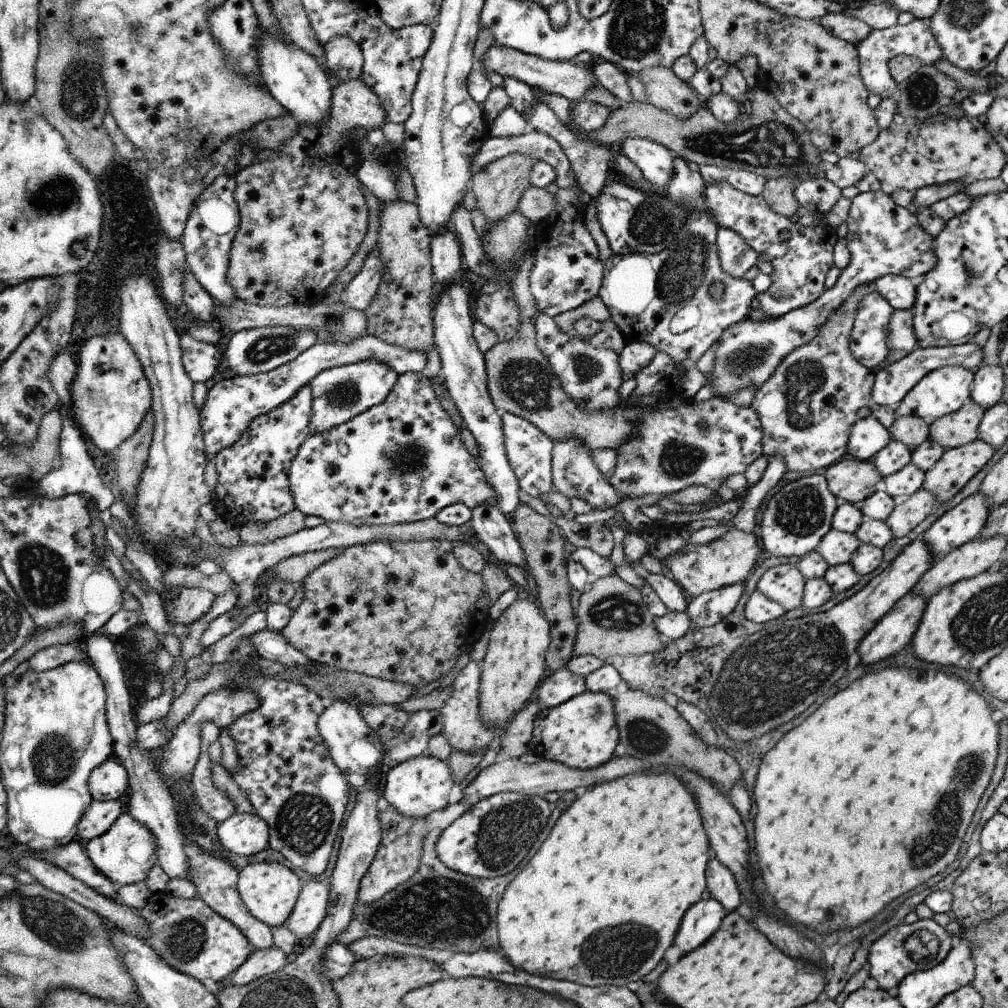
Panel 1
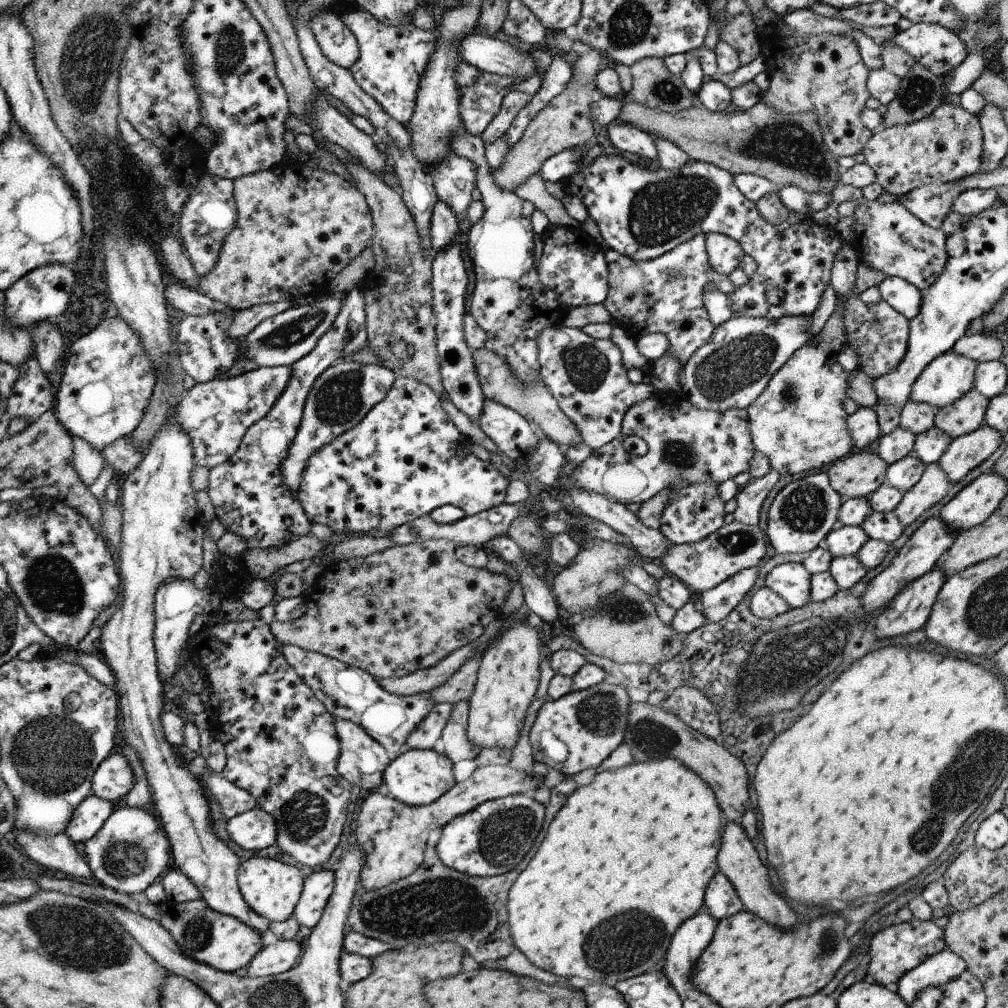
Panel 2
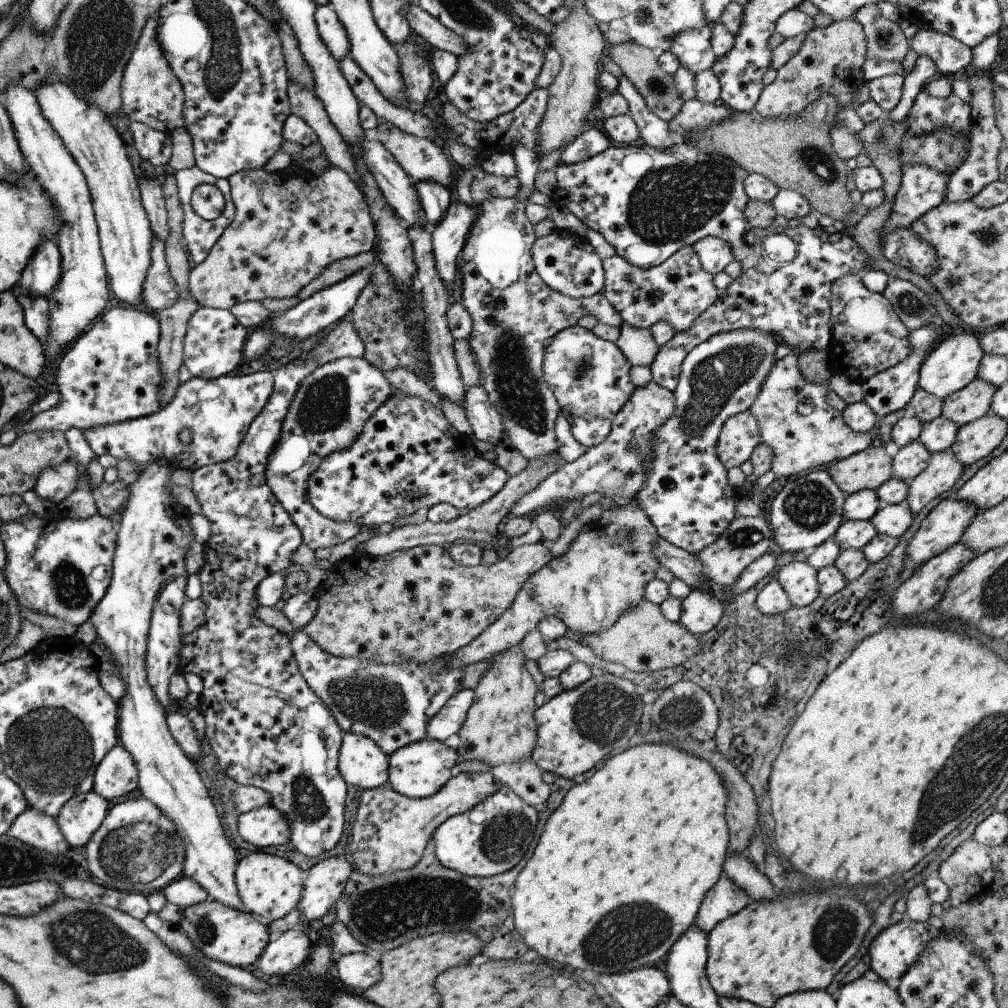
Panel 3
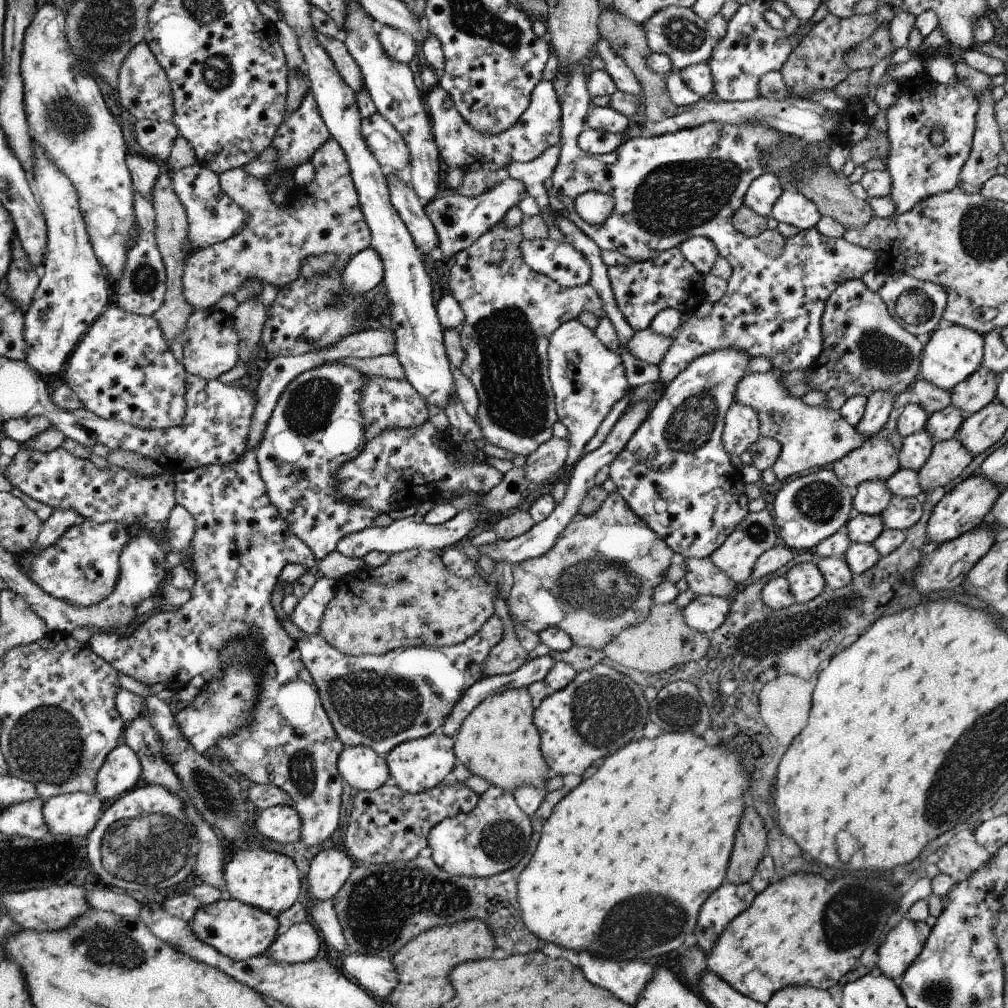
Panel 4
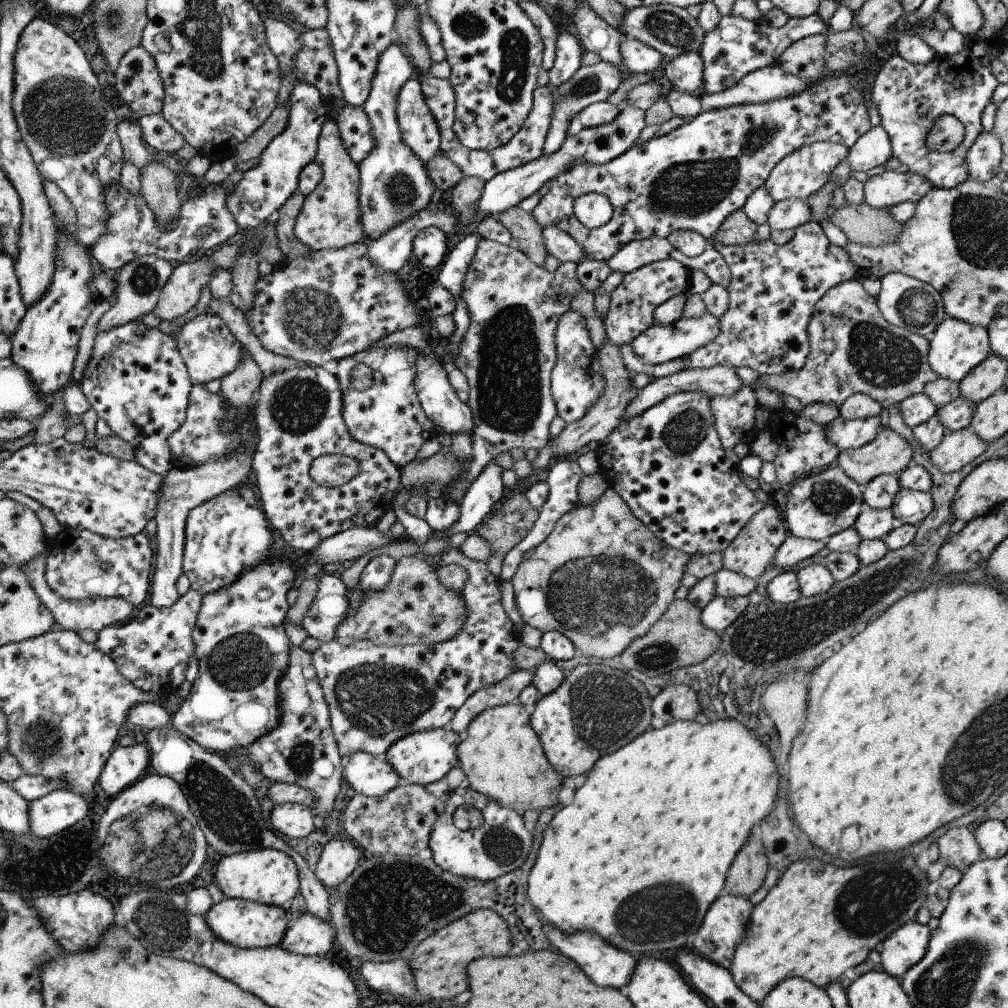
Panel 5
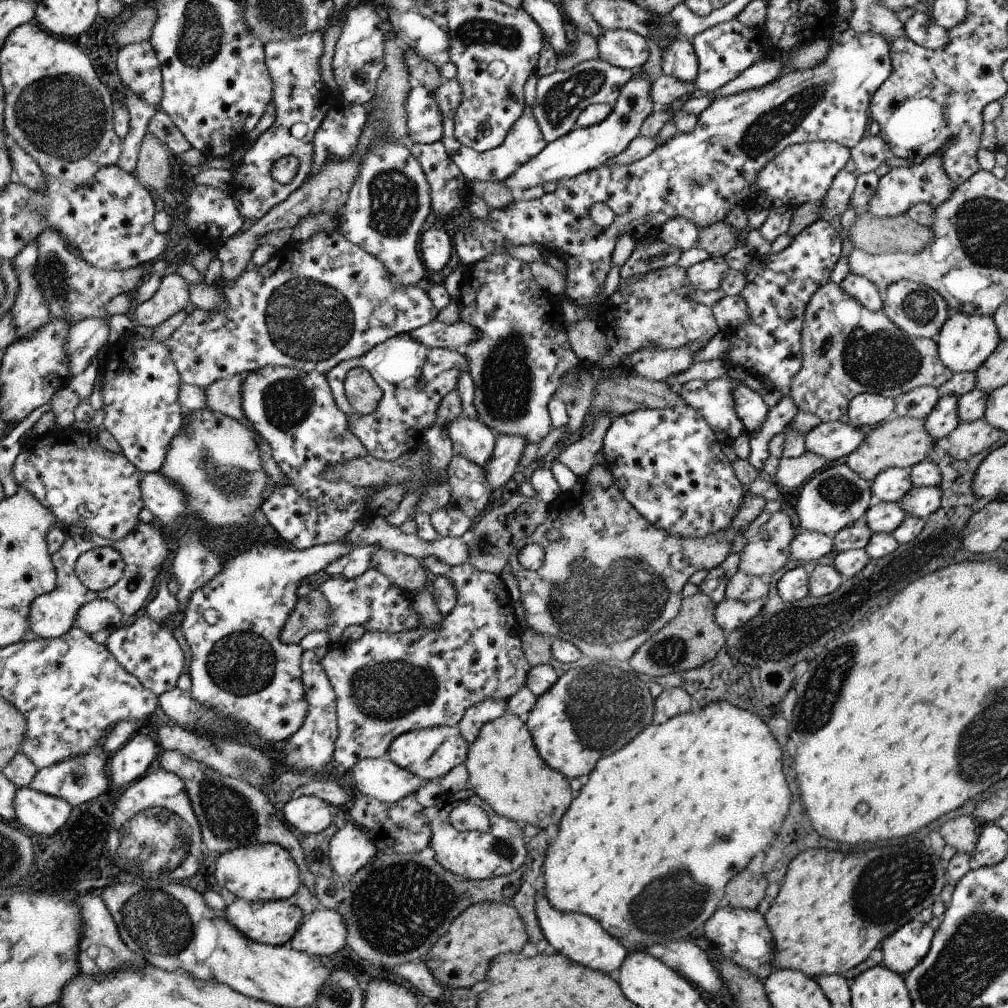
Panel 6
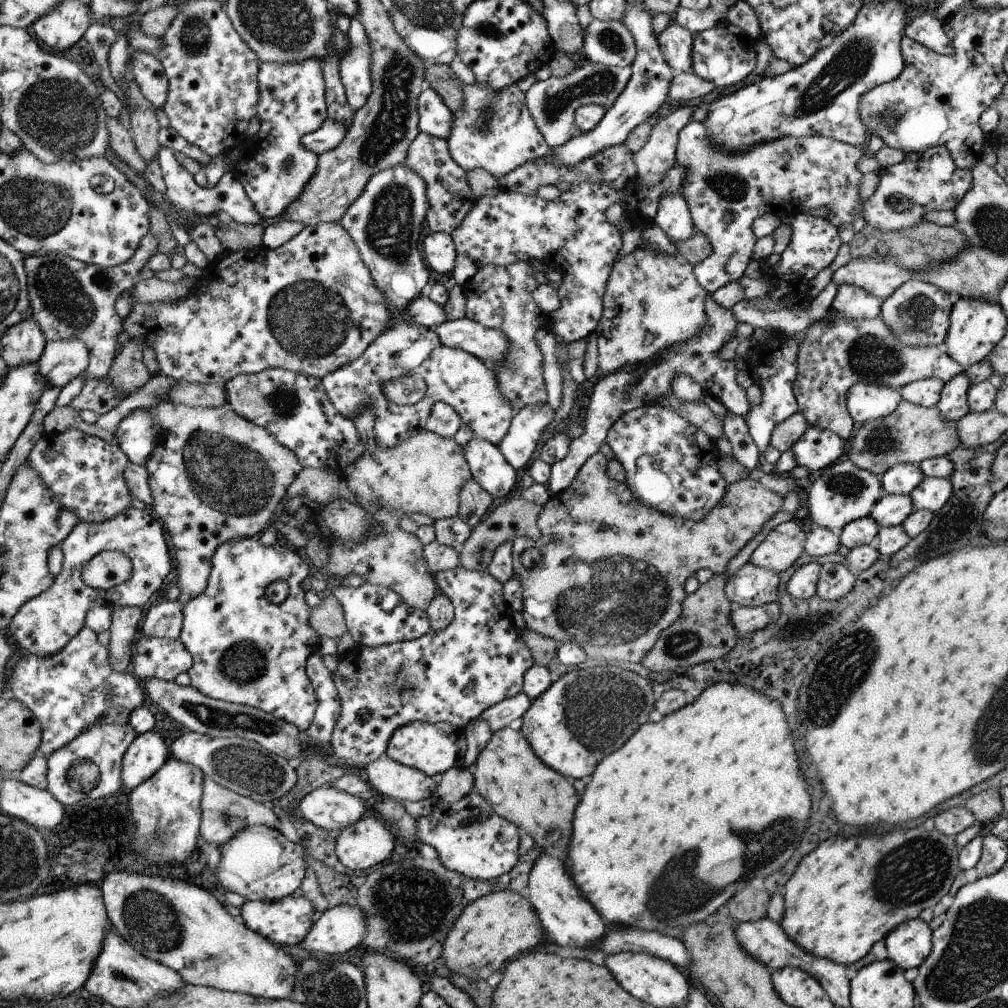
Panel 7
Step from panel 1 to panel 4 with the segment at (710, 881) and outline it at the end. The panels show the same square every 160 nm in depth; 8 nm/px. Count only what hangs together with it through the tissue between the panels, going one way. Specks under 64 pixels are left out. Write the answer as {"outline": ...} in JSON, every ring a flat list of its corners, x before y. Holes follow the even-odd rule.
{"outline":[[725,881,714,890,704,902,697,919,694,936,698,946,706,952,712,952,718,936,724,932,728,922,732,922,738,914,747,910,756,897,756,892,749,882,729,884]]}

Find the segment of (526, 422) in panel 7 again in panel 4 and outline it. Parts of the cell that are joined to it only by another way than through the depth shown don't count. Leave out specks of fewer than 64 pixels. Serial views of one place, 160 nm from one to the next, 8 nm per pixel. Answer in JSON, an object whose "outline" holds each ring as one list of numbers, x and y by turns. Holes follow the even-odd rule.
{"outline":[[474,507,466,508,466,510,458,511,458,514,452,518,449,522,440,525,428,525,427,523,414,522,412,518,404,518,403,520,396,520,388,528,368,527,362,531,348,534,342,541,339,542,337,552,340,552,343,556,367,559,370,553,374,550,377,552,387,553,389,556,396,552,403,552,418,548,418,550,434,550,442,552,450,546,457,546,457,543,464,539,468,532,472,532,477,527,479,521,484,519,481,516,484,508]]}

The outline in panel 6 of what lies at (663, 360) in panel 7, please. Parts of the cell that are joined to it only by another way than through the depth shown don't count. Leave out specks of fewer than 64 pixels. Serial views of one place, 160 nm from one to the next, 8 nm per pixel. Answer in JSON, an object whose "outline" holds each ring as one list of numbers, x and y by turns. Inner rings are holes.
{"outline":[[736,381,736,388,734,388,733,392,736,414,742,420,745,430,749,434,760,430,766,416,768,416,768,412,770,412,764,403,762,394,750,390,743,382]]}

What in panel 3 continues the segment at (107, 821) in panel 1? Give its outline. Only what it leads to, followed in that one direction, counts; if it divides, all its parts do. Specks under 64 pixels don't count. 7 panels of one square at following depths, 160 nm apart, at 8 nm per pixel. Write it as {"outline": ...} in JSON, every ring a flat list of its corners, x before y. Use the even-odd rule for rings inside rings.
{"outline":[[93,790,72,797,56,816,61,833,69,846,86,846,107,818,108,800]]}

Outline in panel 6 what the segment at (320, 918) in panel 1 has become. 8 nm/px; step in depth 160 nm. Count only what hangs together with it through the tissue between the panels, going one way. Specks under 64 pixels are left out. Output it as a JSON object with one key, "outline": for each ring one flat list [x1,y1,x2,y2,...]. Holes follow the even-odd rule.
{"outline":[[347,819,344,823,344,828,330,842,330,864,340,878,348,880,374,858,376,846,362,827]]}

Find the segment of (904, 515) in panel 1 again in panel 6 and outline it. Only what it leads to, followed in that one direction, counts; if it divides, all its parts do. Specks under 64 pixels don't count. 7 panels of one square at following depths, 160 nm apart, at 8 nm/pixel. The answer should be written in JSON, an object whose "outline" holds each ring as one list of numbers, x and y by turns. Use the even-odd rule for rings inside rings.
{"outline":[[984,419,961,422,947,437,950,448,946,454,952,460,968,460,981,451,989,450,999,440,1001,432,988,426]]}

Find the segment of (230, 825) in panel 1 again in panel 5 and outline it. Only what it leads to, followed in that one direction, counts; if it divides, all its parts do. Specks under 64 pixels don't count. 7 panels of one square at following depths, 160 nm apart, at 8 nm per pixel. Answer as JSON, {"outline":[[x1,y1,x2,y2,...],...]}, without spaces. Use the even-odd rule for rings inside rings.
{"outline":[[280,804,270,812,272,830,290,839,300,839,315,832,320,826,313,809,300,804]]}

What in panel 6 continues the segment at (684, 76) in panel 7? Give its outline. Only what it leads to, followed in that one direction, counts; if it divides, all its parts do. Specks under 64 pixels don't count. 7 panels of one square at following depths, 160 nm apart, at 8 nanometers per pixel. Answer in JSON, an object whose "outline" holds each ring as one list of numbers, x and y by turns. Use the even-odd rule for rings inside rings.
{"outline":[[662,74,650,84,650,100,656,108,668,109,682,96,690,97,696,94,698,93,695,82,682,82,674,76]]}

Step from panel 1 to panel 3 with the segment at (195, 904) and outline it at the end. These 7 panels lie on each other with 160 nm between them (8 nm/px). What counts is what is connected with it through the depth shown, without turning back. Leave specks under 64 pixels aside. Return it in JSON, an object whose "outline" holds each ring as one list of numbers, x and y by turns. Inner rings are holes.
{"outline":[[212,898,200,904,185,907,184,918,177,923,181,931,188,936,195,948,204,956,224,962,230,966,252,966,256,964,268,946,266,924,254,920,252,913,241,911]]}

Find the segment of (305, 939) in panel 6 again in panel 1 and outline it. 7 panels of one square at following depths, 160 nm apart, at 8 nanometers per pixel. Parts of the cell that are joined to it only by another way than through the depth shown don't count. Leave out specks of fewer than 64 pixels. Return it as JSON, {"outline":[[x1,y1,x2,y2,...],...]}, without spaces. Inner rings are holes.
{"outline":[[278,947,257,950,238,970,230,982,236,986,247,985,256,979,281,971,286,966,286,953]]}

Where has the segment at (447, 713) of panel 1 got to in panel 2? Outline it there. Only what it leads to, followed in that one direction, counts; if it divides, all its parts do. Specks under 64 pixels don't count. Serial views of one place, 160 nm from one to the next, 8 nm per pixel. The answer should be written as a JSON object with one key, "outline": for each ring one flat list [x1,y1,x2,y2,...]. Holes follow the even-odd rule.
{"outline":[[468,701,454,704,451,718,441,734,442,742,444,742,444,754,453,763,464,759,474,760,482,750,472,741,469,741,465,733,467,731,468,712]]}

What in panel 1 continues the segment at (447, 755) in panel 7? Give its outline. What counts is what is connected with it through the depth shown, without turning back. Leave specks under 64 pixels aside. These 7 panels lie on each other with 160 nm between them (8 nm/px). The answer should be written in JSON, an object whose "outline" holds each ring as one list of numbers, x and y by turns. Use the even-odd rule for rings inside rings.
{"outline":[[426,754,406,759,398,766,382,772,381,789,384,798,392,808,407,817,424,819,430,814,444,810,449,805,450,789,456,781,453,779,449,765,439,758]]}

